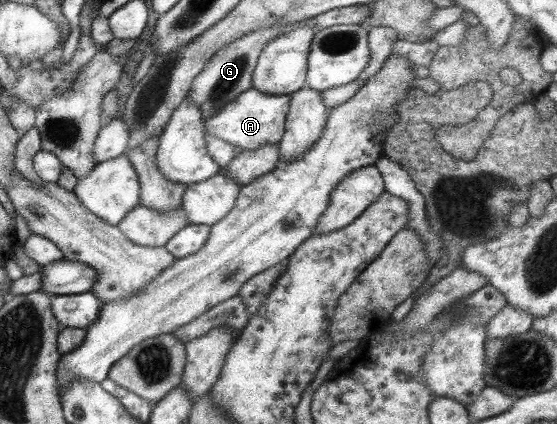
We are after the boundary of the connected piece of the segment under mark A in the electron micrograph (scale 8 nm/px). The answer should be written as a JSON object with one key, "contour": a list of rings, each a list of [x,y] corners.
{"contour":[[[249,87],[204,122],[205,133],[242,151],[277,145],[284,134],[290,95],[272,95]]]}

